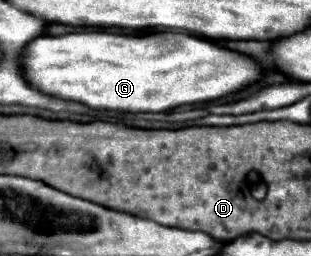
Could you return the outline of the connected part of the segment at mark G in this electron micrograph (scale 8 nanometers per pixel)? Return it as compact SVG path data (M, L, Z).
M149 30L143 34L73 32L65 36L39 36L23 48L19 66L23 80L45 96L81 102L93 110L117 112L165 112L183 104L211 102L261 78L261 68L251 58L225 50L211 40L175 30Z

